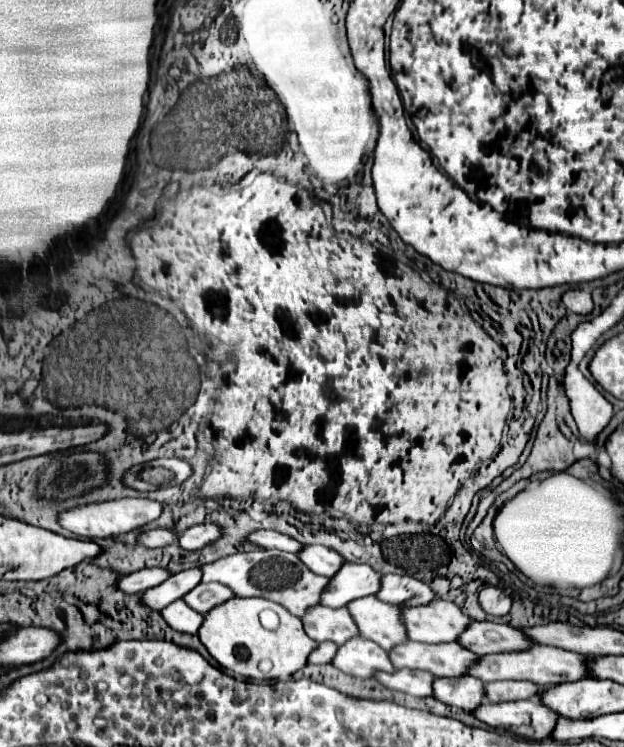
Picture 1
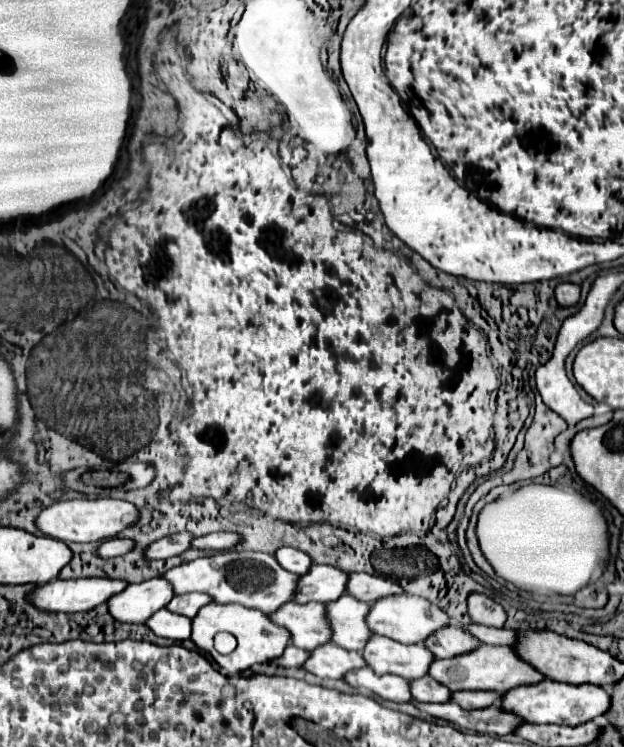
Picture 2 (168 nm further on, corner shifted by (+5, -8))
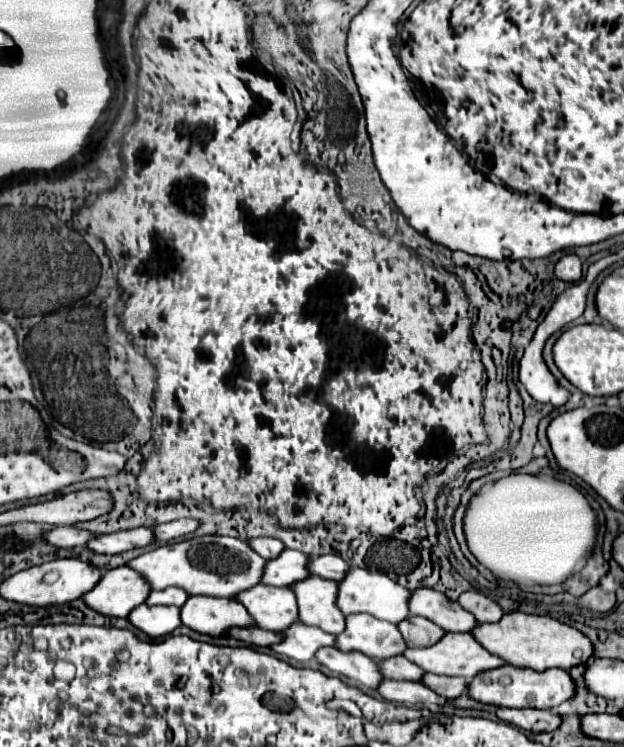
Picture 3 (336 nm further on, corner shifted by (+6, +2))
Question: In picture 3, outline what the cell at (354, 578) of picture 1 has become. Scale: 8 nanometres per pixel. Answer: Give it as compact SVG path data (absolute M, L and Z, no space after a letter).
M285 549L275 559L265 563L265 577L261 577L263 585L287 587L295 581L301 581L309 575L307 571L307 555L301 551Z

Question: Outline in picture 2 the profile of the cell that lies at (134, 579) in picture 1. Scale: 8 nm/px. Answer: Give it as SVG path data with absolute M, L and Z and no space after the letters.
M54 579L52 583L38 585L30 599L36 607L44 611L62 611L62 613L76 613L76 611L90 611L110 597L118 595L118 591L126 589L128 583L116 579Z

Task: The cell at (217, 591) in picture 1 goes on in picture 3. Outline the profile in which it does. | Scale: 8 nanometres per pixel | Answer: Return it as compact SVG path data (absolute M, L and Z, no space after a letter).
M165 589L165 591L151 591L151 595L147 597L147 605L175 605L175 607L181 607L185 601L187 601L187 593L185 591L179 591L179 589Z

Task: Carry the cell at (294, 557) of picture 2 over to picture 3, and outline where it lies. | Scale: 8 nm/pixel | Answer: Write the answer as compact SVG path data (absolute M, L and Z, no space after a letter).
M253 537L253 539L247 541L247 545L265 559L273 559L285 549L285 545L279 539L273 539L273 537Z

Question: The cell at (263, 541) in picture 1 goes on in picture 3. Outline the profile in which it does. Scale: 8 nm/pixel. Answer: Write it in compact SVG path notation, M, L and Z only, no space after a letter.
M177 519L177 521L169 521L169 523L159 523L153 527L153 539L169 543L177 537L193 533L195 529L197 529L197 521L193 521L193 519Z

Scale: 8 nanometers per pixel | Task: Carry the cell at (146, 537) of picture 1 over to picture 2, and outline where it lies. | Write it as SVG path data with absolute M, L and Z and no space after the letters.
M110 539L110 541L102 543L102 547L98 549L98 555L104 559L118 557L118 555L126 555L134 547L136 547L136 541L132 541L132 539Z

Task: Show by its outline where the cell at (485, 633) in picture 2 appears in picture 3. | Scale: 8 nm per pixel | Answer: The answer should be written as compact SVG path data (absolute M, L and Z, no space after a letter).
M413 589L409 595L409 613L421 615L439 625L445 631L463 631L469 633L477 621L469 615L457 601L447 599L443 593L435 589Z

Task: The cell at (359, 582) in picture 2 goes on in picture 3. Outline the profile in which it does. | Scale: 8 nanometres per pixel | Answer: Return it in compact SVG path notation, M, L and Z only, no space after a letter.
M319 555L319 557L309 557L309 573L319 575L323 579L333 579L341 581L345 577L349 565L337 557L337 555Z

